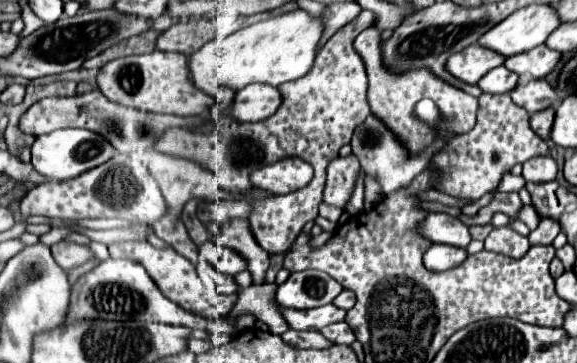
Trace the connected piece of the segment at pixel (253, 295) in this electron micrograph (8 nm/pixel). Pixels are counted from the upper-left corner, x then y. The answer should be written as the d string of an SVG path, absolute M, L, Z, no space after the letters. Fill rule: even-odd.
M263 284L263 288L249 286L239 294L235 312L239 312L239 308L251 308L251 312L255 312L255 316L261 322L265 322L273 334L283 334L289 328L275 306L275 290L277 290L277 284Z

